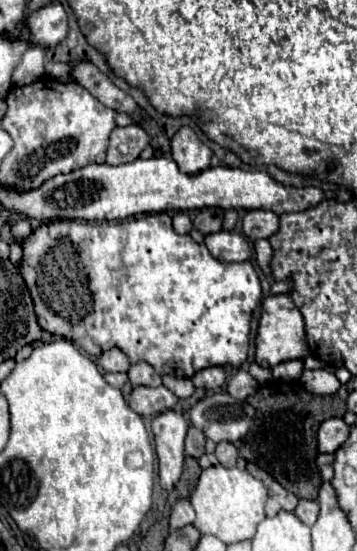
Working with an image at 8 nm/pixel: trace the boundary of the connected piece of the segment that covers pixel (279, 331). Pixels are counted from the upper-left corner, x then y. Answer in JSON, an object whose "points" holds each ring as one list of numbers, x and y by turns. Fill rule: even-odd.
{"points":[[274,294,264,298,262,302,262,318,258,324,258,336,256,336,256,364,262,368,274,368,280,362,286,360,304,360,310,356,308,344,306,344,306,332,304,332,304,318,300,310,294,306,288,294]]}

